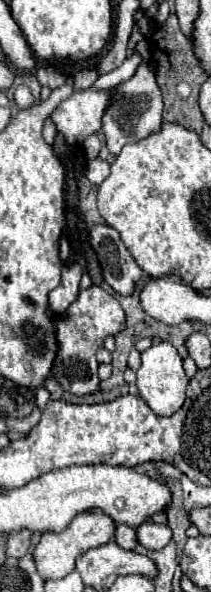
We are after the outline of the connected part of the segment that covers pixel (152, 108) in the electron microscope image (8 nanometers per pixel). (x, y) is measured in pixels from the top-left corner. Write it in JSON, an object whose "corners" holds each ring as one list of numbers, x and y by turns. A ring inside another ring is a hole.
{"corners":[[142,61,138,65,136,73,128,81,122,81,120,85,116,85,110,95,110,103,108,103,104,117,102,117,102,133,106,139,108,151,112,155,118,155,124,145,142,141,148,135,158,133,160,125,162,125,162,109,164,109,162,91,156,83,156,75,148,67,148,63]]}

